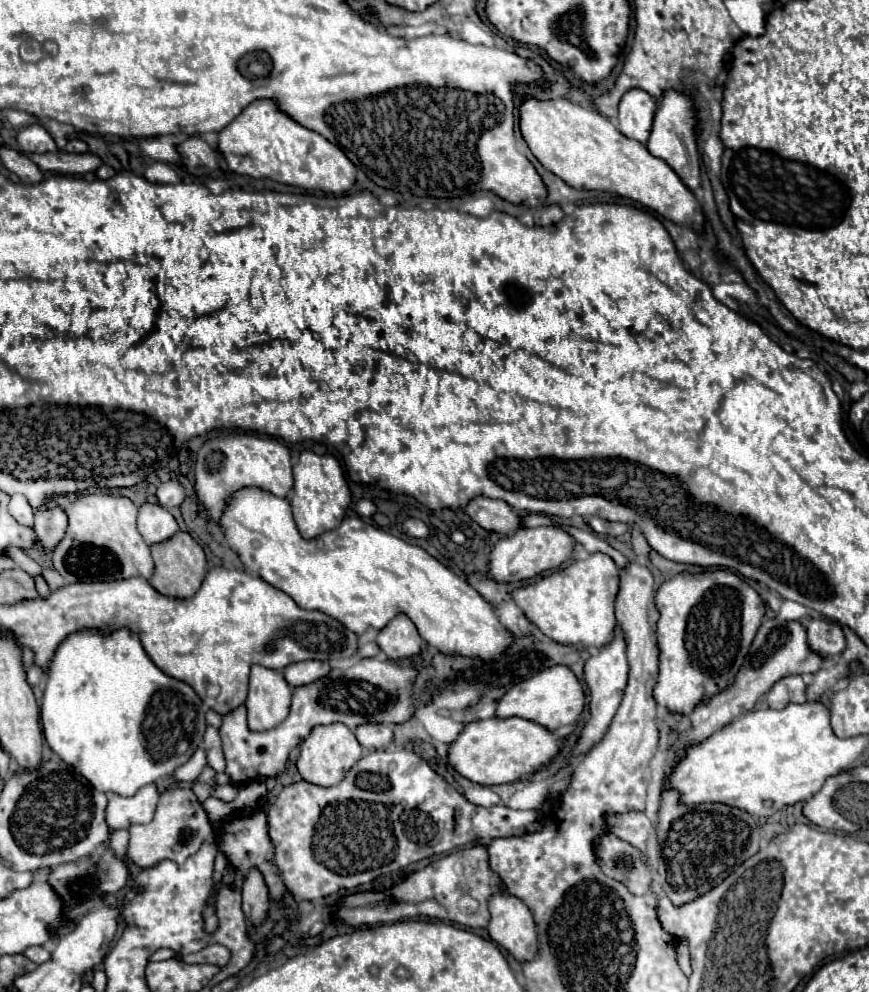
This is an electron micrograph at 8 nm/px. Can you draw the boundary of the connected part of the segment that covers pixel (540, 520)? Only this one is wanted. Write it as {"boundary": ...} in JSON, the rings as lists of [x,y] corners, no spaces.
{"boundary":[[[523,514],[521,518],[521,526],[549,526],[549,524],[553,522],[543,514]]]}

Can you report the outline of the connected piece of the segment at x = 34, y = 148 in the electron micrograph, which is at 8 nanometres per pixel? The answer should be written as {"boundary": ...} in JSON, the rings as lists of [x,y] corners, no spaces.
{"boundary":[[[31,124],[23,130],[19,130],[17,146],[23,152],[37,152],[37,154],[57,150],[57,144],[53,146],[53,138],[49,136],[49,132],[41,124]]]}

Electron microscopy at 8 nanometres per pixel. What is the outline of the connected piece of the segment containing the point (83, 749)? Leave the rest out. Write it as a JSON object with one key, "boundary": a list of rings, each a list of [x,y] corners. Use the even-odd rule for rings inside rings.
{"boundary":[[[99,628],[79,630],[69,634],[57,648],[49,668],[47,686],[41,704],[41,722],[45,740],[53,752],[65,762],[71,762],[81,776],[87,776],[101,792],[133,796],[139,788],[157,782],[161,776],[171,776],[173,770],[185,764],[203,740],[207,706],[195,690],[165,672],[161,672],[147,656],[141,640],[127,628],[101,632]],[[177,746],[189,746],[179,754]]]}

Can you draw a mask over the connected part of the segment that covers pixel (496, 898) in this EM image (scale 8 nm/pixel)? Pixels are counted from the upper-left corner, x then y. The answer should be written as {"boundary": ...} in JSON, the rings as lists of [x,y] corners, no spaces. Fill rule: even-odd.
{"boundary":[[[503,890],[489,898],[489,914],[491,940],[509,950],[519,962],[531,960],[537,948],[537,930],[527,904]]]}

